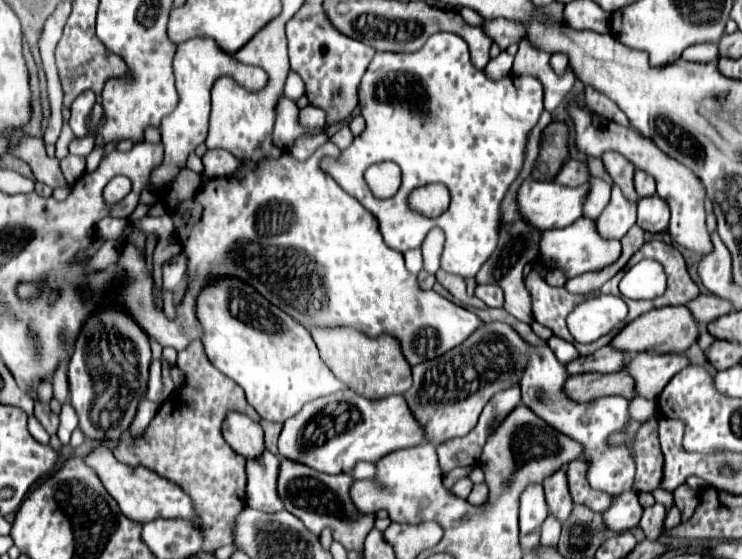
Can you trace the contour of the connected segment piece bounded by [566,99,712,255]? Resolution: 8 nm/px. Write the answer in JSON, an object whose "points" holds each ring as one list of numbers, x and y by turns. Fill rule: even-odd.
{"points":[[576,99,568,101,566,111,576,129,578,151,582,151,590,157,602,157,602,153,606,153,606,151,618,151,630,163,634,163,636,169,642,169,648,175,652,175,656,181,656,195,662,197,670,205,670,211,672,211,670,225,668,225,668,235,672,237,672,241,676,241,678,245,694,251,698,255,708,255,712,251,712,241,710,241,710,233,706,229,706,211,704,211,706,191,704,191,704,185,700,183,700,179,694,177,692,171,688,171,684,165,676,163,672,157,662,153,650,139,642,137,640,133,636,133,616,121,594,115,590,109,580,107]]}

